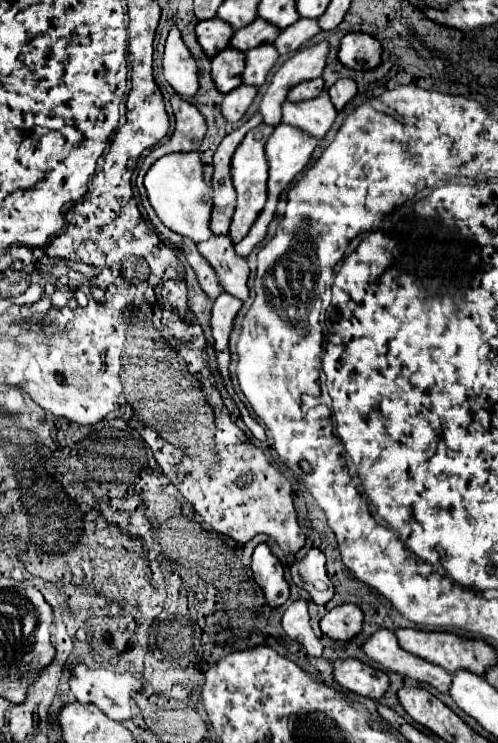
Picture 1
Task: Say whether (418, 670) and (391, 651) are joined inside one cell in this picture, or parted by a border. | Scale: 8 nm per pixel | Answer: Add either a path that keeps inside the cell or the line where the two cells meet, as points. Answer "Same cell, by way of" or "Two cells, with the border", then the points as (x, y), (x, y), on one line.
Same cell, by way of (403, 662)

